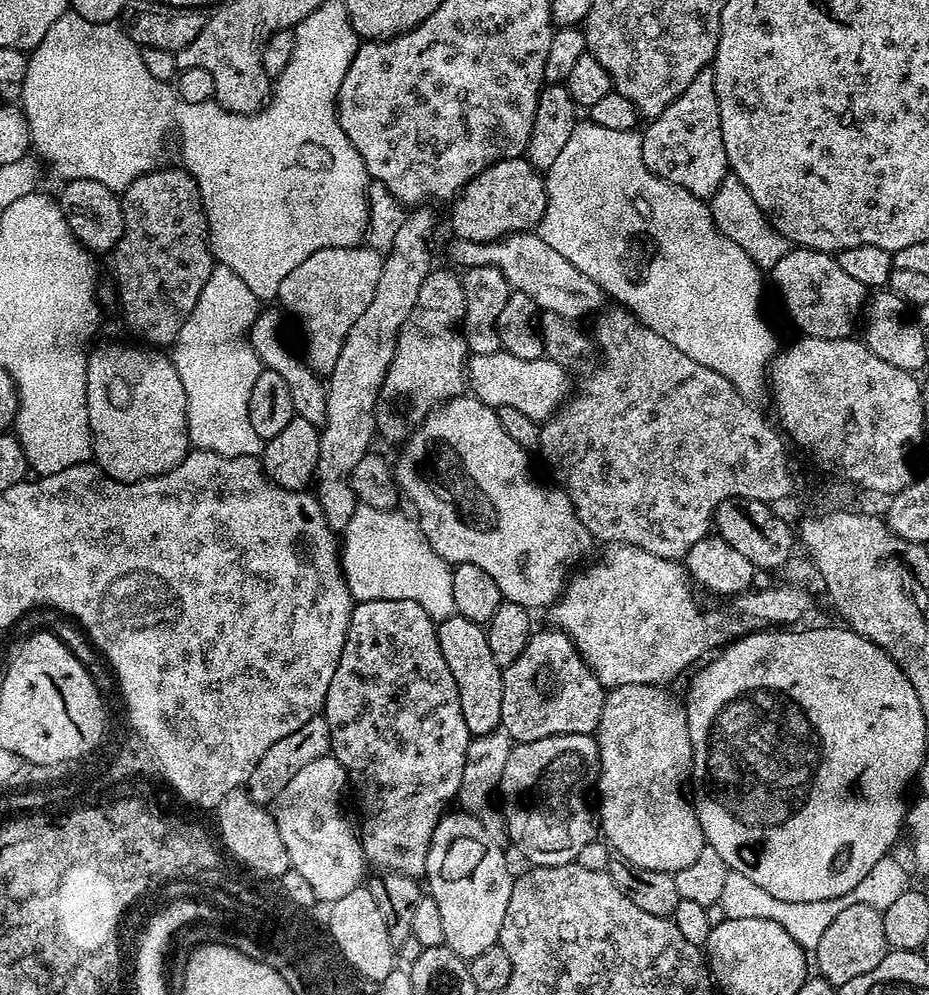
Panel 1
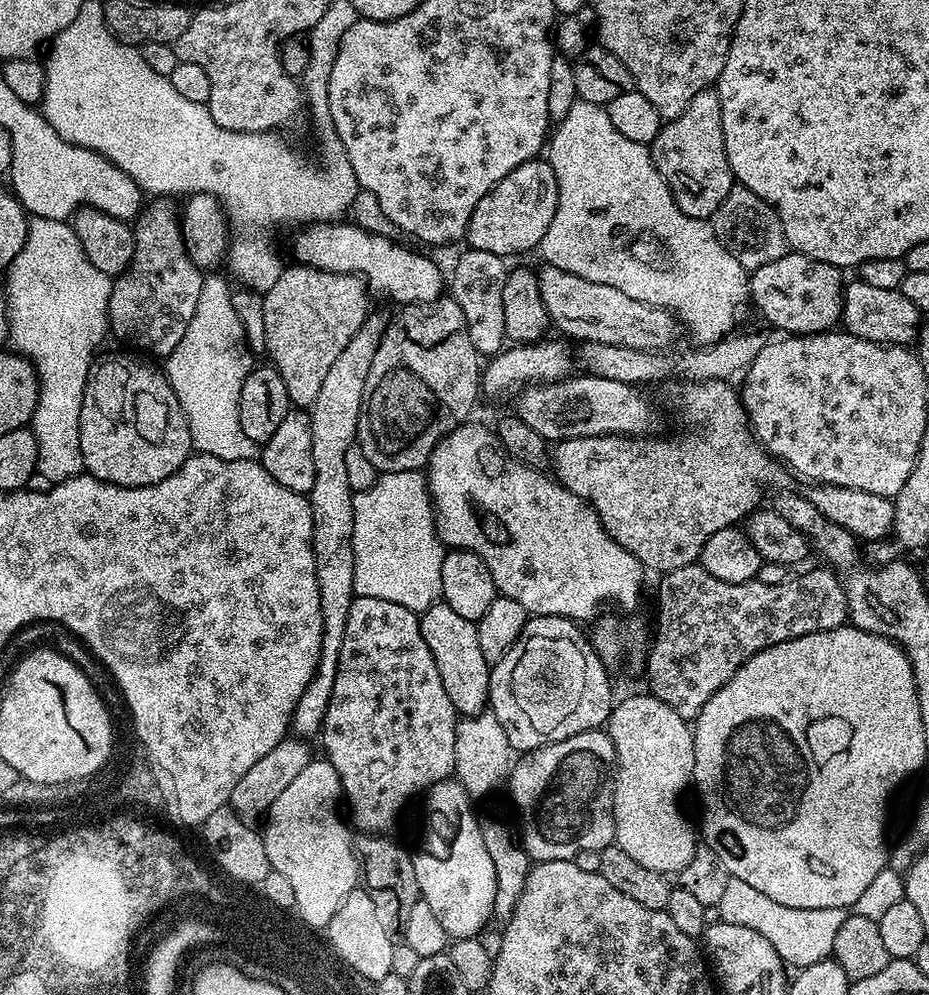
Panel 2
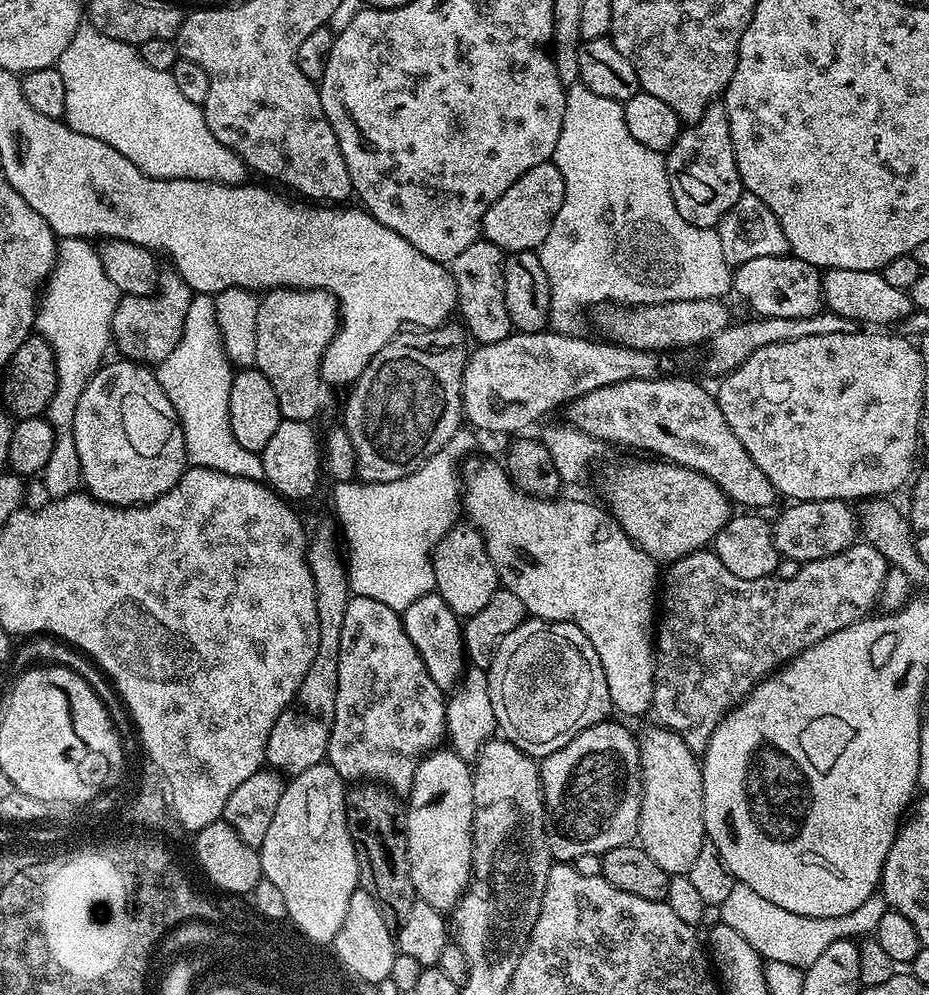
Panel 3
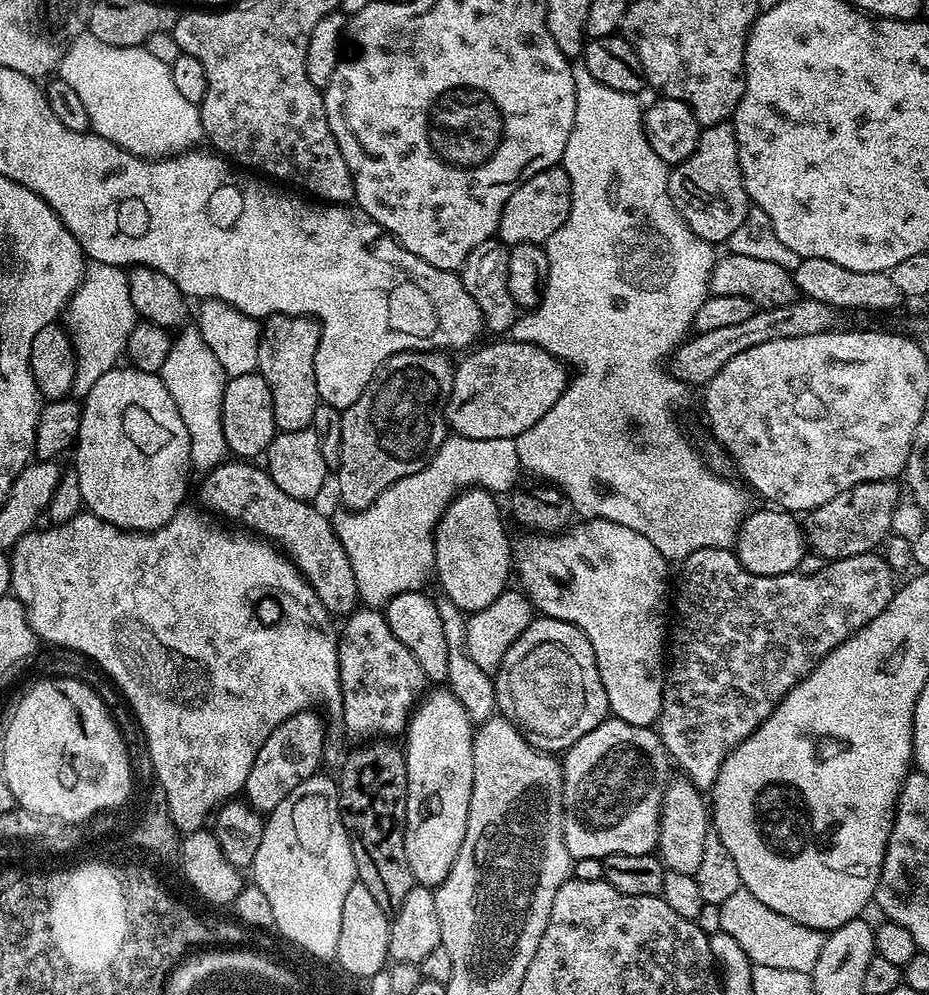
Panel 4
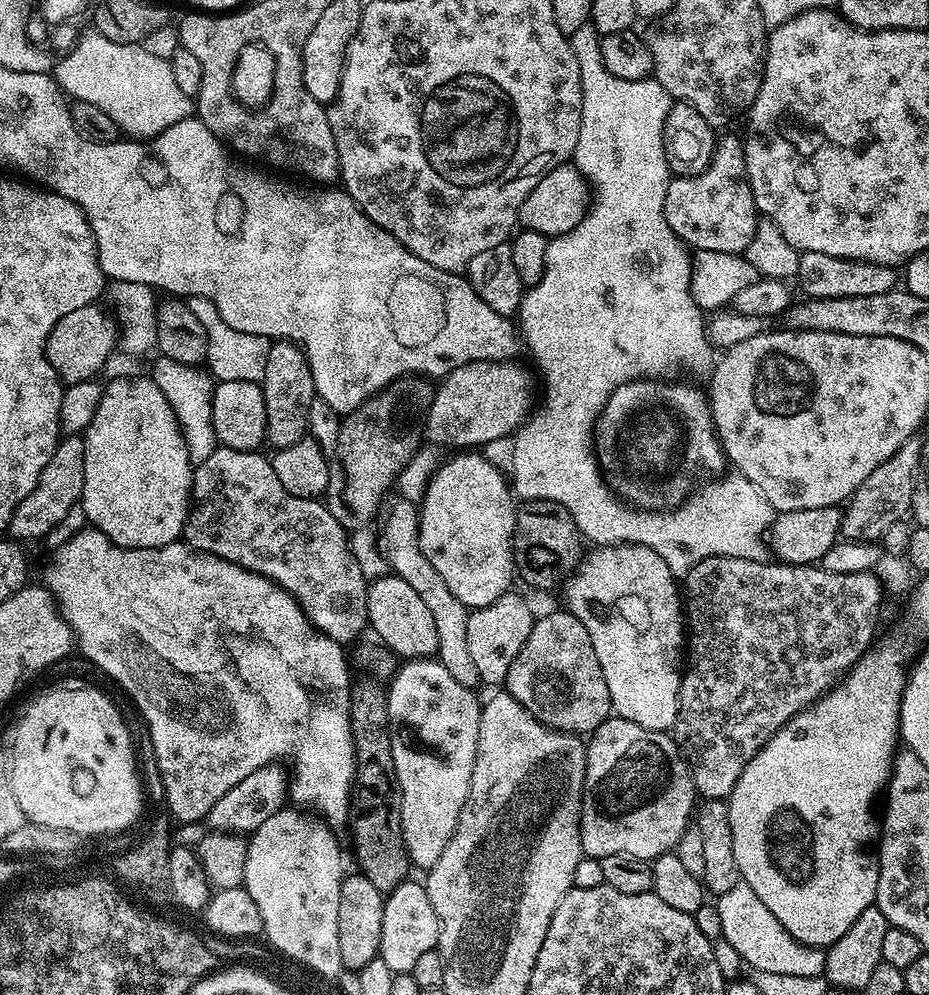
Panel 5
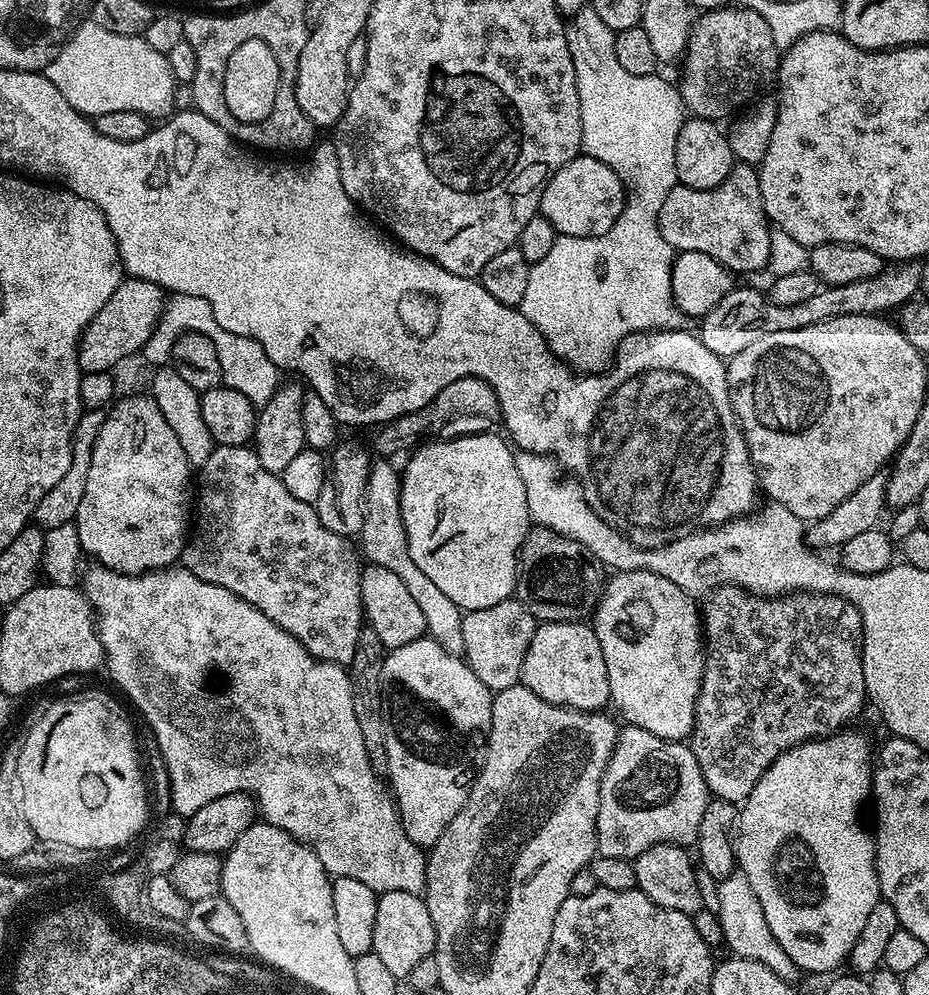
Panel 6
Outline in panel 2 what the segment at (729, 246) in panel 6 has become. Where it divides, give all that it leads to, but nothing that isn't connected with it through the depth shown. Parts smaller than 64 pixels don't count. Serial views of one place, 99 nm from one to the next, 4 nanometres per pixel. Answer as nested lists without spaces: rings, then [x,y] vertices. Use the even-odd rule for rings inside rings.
[[[716,91],[694,94],[690,106],[678,118],[661,123],[650,151],[658,174],[670,186],[681,210],[699,220],[712,218],[734,185],[722,138],[722,106]]]

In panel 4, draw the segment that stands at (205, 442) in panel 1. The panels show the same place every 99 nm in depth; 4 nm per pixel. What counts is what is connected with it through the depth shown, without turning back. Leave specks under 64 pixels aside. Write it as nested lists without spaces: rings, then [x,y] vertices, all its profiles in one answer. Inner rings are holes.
[[[196,326],[185,327],[184,334],[173,343],[160,372],[160,381],[170,390],[182,422],[186,422],[186,434],[190,434],[190,458],[192,467],[200,474],[214,470],[229,459],[230,453],[222,434],[222,394],[226,375],[214,351],[203,340]]]

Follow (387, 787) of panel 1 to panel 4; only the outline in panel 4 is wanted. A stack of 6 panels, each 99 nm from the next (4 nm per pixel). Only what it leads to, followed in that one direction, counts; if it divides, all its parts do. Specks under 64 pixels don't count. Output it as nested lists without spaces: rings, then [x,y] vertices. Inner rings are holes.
[[[360,606],[343,624],[338,632],[338,666],[344,728],[356,742],[399,737],[408,727],[408,717],[418,697],[425,691],[422,666],[418,666],[414,654],[394,638],[383,611]]]

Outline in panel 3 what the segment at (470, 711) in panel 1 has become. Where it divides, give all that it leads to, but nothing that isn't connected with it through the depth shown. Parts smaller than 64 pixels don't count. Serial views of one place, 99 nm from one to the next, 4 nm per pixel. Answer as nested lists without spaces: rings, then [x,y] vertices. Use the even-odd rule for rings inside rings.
[[[433,590],[418,598],[418,602],[410,602],[402,613],[402,619],[406,634],[410,634],[410,642],[414,642],[422,662],[426,662],[430,678],[434,678],[435,684],[446,694],[451,693],[460,683],[466,667],[461,617],[450,610],[450,606],[446,606],[444,599]]]

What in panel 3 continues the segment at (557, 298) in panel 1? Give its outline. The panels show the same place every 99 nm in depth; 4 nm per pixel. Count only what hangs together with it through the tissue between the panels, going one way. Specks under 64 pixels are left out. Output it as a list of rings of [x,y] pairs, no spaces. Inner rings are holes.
[[[715,296],[697,300],[665,299],[663,302],[641,302],[625,306],[605,302],[595,309],[599,335],[624,348],[637,348],[640,352],[667,353],[668,348],[692,348],[695,344],[707,345],[722,330],[733,323],[730,309],[723,299]],[[604,335],[604,336],[603,336]]]

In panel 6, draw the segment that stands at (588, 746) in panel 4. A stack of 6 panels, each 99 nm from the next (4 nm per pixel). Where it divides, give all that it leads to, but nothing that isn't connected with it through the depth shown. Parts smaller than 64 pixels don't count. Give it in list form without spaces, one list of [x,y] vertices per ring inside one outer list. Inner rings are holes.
[[[621,727],[610,762],[600,779],[600,806],[596,823],[596,846],[599,855],[635,861],[636,857],[650,850],[650,846],[695,845],[709,799],[710,793],[702,778],[702,770],[687,743],[663,740],[650,734],[650,730]]]

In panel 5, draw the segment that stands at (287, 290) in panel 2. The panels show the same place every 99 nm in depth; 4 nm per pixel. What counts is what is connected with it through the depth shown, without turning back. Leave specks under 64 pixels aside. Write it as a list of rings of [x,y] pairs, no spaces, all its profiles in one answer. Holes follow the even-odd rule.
[[[278,340],[271,345],[266,358],[265,376],[262,381],[266,398],[266,440],[273,449],[294,446],[294,442],[308,436],[310,402],[318,397],[314,386],[314,374],[308,365],[301,345]]]

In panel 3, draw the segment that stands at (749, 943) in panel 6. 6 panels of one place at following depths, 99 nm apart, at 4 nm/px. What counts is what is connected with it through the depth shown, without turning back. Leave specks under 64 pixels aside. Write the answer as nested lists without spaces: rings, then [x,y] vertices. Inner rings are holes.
[[[739,882],[733,883],[726,902],[720,904],[722,922],[730,926],[730,930],[738,930],[750,946],[765,961],[787,962],[790,966],[808,968],[818,962],[819,956],[834,942],[864,938],[875,933],[882,916],[889,911],[887,902],[881,893],[876,893],[862,902],[858,909],[850,914],[842,914],[838,918],[810,918],[802,914],[790,914],[790,910],[782,910],[782,906],[774,906],[762,894],[750,890],[750,886]]]

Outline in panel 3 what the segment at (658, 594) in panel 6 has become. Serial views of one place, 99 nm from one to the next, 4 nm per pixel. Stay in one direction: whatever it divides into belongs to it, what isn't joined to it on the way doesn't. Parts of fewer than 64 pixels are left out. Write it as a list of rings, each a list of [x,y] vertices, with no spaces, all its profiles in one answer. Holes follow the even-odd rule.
[[[476,460],[476,461],[474,461],[474,462],[473,462],[473,463],[472,463],[472,464],[471,464],[471,465],[470,465],[470,466],[469,466],[469,467],[468,467],[468,468],[466,468],[466,467],[465,467],[465,470],[464,470],[464,471],[463,471],[463,474],[462,474],[462,476],[463,476],[463,478],[462,478],[462,480],[463,480],[463,484],[462,484],[462,486],[463,486],[463,490],[462,490],[462,512],[463,512],[463,515],[464,515],[464,516],[465,516],[465,517],[466,517],[466,520],[467,520],[467,523],[469,523],[469,524],[471,524],[471,525],[472,525],[472,527],[473,527],[473,528],[477,528],[477,529],[478,529],[478,531],[479,531],[479,532],[480,532],[480,533],[481,533],[481,534],[482,534],[482,538],[483,538],[483,539],[484,539],[484,541],[485,541],[485,542],[486,542],[486,554],[490,554],[490,562],[494,562],[494,570],[495,570],[495,571],[496,571],[496,579],[497,579],[497,581],[499,581],[499,583],[500,583],[500,584],[501,584],[501,585],[502,585],[502,586],[503,586],[503,587],[504,587],[504,588],[505,588],[505,589],[506,589],[506,590],[510,590],[510,594],[514,594],[514,595],[515,595],[515,596],[516,596],[516,597],[517,597],[517,598],[518,598],[518,599],[519,599],[519,600],[520,600],[520,601],[522,601],[522,606],[526,606],[526,610],[527,610],[527,611],[528,611],[528,616],[529,616],[529,617],[532,617],[532,618],[535,618],[535,619],[538,619],[538,620],[557,620],[557,621],[558,621],[558,622],[566,622],[566,623],[567,623],[567,624],[573,624],[573,625],[574,625],[574,626],[578,626],[578,627],[579,627],[579,628],[580,628],[580,629],[581,629],[581,630],[582,630],[582,634],[586,634],[586,638],[590,638],[590,646],[594,646],[594,650],[595,650],[595,651],[596,651],[596,653],[597,653],[597,654],[598,654],[598,662],[602,662],[602,670],[603,670],[603,671],[604,671],[604,673],[605,673],[605,674],[606,674],[606,690],[610,690],[610,702],[611,702],[611,703],[612,703],[612,706],[613,706],[613,709],[615,709],[615,711],[616,711],[616,712],[617,712],[617,713],[618,713],[618,712],[619,712],[619,711],[620,711],[620,712],[621,712],[621,714],[622,714],[622,715],[624,715],[624,716],[640,716],[640,715],[642,715],[642,714],[643,714],[643,712],[644,712],[644,711],[645,711],[645,712],[646,712],[646,713],[647,713],[647,712],[648,712],[648,711],[649,711],[649,709],[651,709],[651,707],[652,707],[652,699],[653,699],[653,698],[654,698],[654,670],[655,670],[655,669],[656,669],[656,650],[655,650],[655,647],[654,647],[654,621],[655,621],[655,620],[656,620],[656,619],[657,619],[657,616],[658,616],[658,612],[657,612],[657,608],[658,608],[658,572],[657,572],[657,576],[656,576],[656,568],[657,568],[657,569],[658,569],[658,564],[657,564],[657,561],[654,561],[654,560],[652,560],[652,559],[651,559],[651,558],[650,558],[650,557],[648,557],[648,556],[647,556],[647,555],[646,555],[646,553],[644,553],[644,551],[643,551],[643,550],[641,550],[641,548],[640,548],[640,547],[639,547],[639,546],[637,546],[637,545],[636,545],[636,543],[634,543],[634,542],[633,542],[633,541],[632,541],[632,540],[631,540],[631,539],[630,539],[630,537],[628,537],[628,535],[627,535],[627,534],[626,534],[626,530],[622,530],[622,526],[621,526],[621,525],[620,525],[620,524],[619,524],[619,522],[618,522],[618,521],[616,521],[616,520],[615,520],[615,518],[613,518],[613,517],[612,517],[612,514],[611,514],[611,512],[609,512],[609,511],[608,511],[608,509],[607,509],[607,507],[604,507],[604,506],[600,506],[600,508],[598,508],[598,507],[597,507],[597,506],[596,506],[596,505],[594,505],[594,504],[591,504],[591,502],[590,502],[590,501],[588,501],[588,500],[564,500],[564,499],[565,499],[565,498],[553,498],[553,499],[550,499],[550,500],[543,500],[543,499],[542,499],[542,498],[538,498],[538,497],[537,497],[537,496],[531,496],[531,495],[530,495],[530,494],[526,494],[526,493],[525,493],[525,492],[524,492],[524,491],[522,491],[522,489],[520,489],[520,488],[516,488],[516,487],[515,487],[515,485],[513,485],[513,484],[512,484],[512,480],[511,480],[511,478],[510,478],[510,477],[509,477],[509,476],[508,476],[508,470],[507,470],[507,467],[505,467],[505,465],[504,465],[504,464],[503,464],[503,463],[500,463],[500,464],[495,464],[495,462],[494,462],[494,461],[492,461],[492,460]]]

